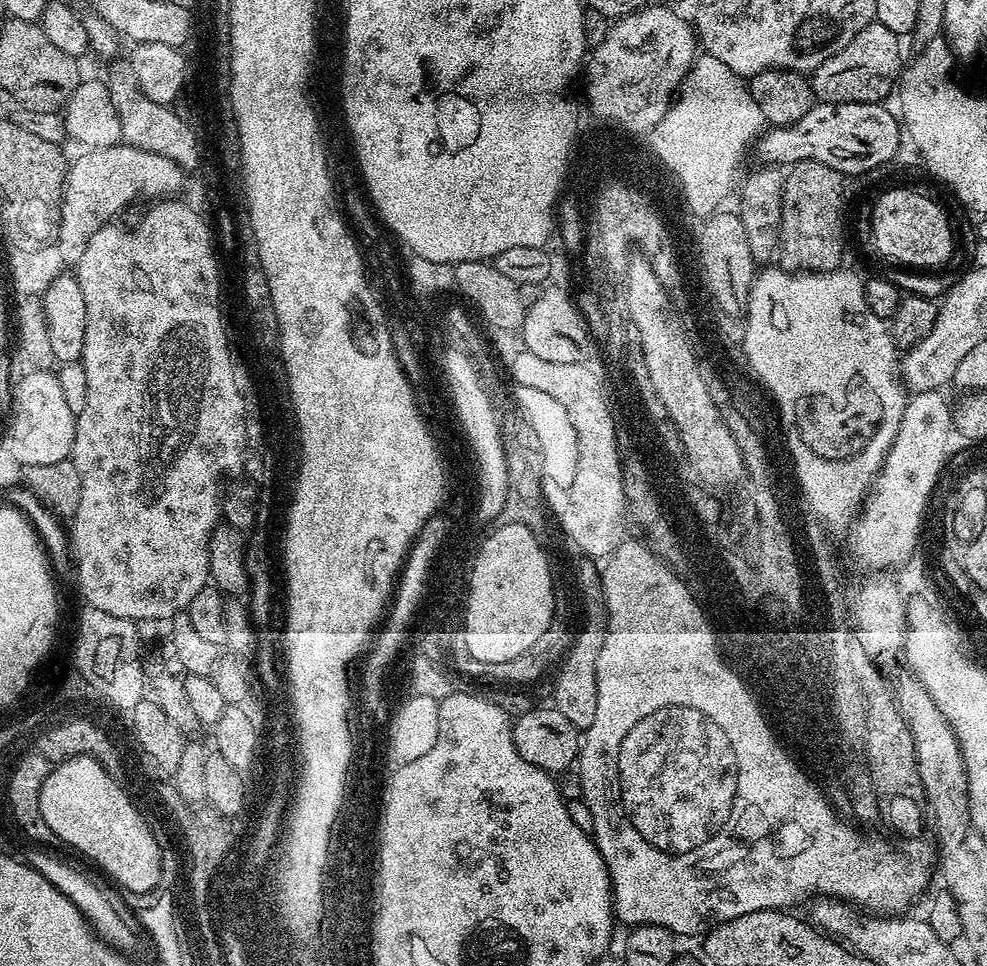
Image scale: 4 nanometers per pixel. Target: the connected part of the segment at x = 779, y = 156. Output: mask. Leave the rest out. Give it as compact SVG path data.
M880 102L874 104L813 103L812 109L806 114L802 114L802 118L798 118L798 122L787 126L769 127L755 141L754 152L757 152L764 159L763 163L768 166L791 166L798 163L799 160L817 160L834 170L844 173L845 177L863 177L876 166L881 166L882 163L897 159L896 151L900 148L902 124L895 115L892 117L883 108L884 106Z

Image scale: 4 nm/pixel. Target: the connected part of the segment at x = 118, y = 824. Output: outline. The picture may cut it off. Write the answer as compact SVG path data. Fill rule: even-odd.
M92 760L62 762L53 772L51 778L42 782L40 809L46 826L54 830L61 845L69 844L89 856L105 872L105 877L117 880L115 883L121 889L150 893L160 880L156 875L156 852L148 848L148 838L140 832L140 824L132 824L132 812L124 808L122 794L116 792L113 779L101 774Z

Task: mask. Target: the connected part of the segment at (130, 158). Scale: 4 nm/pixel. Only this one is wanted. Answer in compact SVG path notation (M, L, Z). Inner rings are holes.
M119 143L112 148L98 148L88 150L77 160L71 161L68 176L64 180L64 201L60 211L60 238L58 249L64 256L69 256L72 262L79 261L84 253L84 247L98 229L104 227L113 218L119 217L129 206L135 205L135 200L148 200L156 202L161 198L172 198L178 193L180 181L186 176L185 169L179 168L175 162L170 161L161 154L148 153L146 150L135 148L126 143Z

